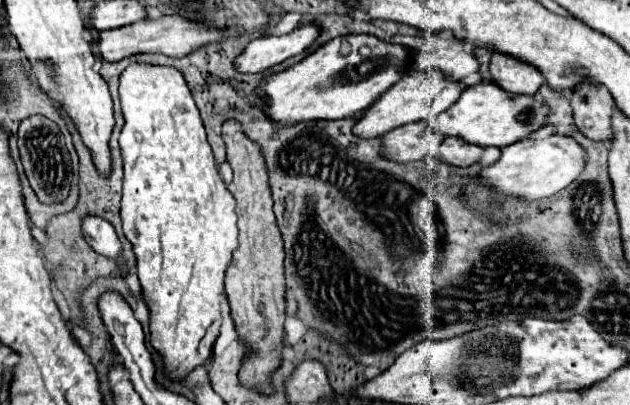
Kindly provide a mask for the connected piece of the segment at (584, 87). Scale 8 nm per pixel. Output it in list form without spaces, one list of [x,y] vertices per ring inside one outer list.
[[[580,83],[576,91],[570,93],[570,103],[574,111],[576,127],[590,139],[612,139],[612,107],[614,99],[606,87],[596,87],[596,83]]]

